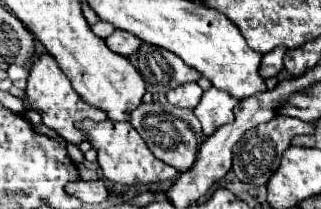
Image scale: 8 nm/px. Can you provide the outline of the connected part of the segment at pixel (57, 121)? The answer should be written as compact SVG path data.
M49 53L35 55L35 61L31 63L29 77L27 77L27 89L25 89L25 95L21 97L21 101L27 109L35 109L41 115L43 125L47 125L57 135L61 135L63 139L67 139L69 143L75 143L75 145L85 141L85 135L75 127L77 121L81 121L81 119L105 121L107 119L105 111L85 103L81 99L81 95L77 95L77 91L73 91L73 85L69 83L67 75L57 67L57 61Z

